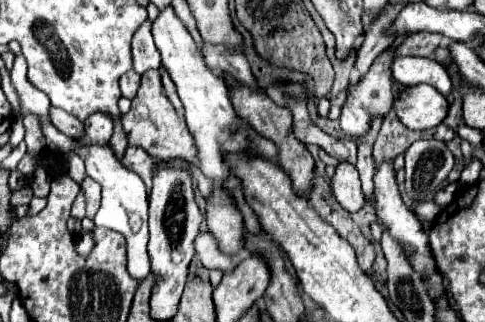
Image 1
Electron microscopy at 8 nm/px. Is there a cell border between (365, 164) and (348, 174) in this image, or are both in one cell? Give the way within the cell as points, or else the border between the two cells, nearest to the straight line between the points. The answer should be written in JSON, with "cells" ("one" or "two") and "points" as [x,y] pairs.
{"cells":"two","points":[[355,164],[356,169],[358,169],[359,171],[361,186],[363,189],[365,200]]}

